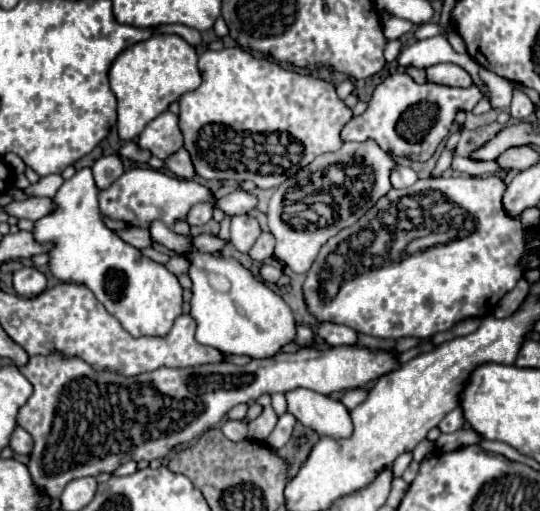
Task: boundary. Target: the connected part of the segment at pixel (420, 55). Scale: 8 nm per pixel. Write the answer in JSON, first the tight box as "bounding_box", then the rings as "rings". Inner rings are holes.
{"bounding_box":[398,36,490,98],"rings":[[[434,36],[428,40],[418,40],[414,44],[410,44],[408,48],[404,48],[398,56],[398,64],[400,66],[414,66],[414,68],[428,68],[440,62],[452,62],[462,66],[474,80],[474,84],[482,90],[482,94],[486,98],[490,98],[490,90],[486,86],[486,82],[478,76],[476,68],[480,68],[470,56],[462,56],[458,52],[454,52],[454,48],[448,44],[448,40],[444,36]]]}

